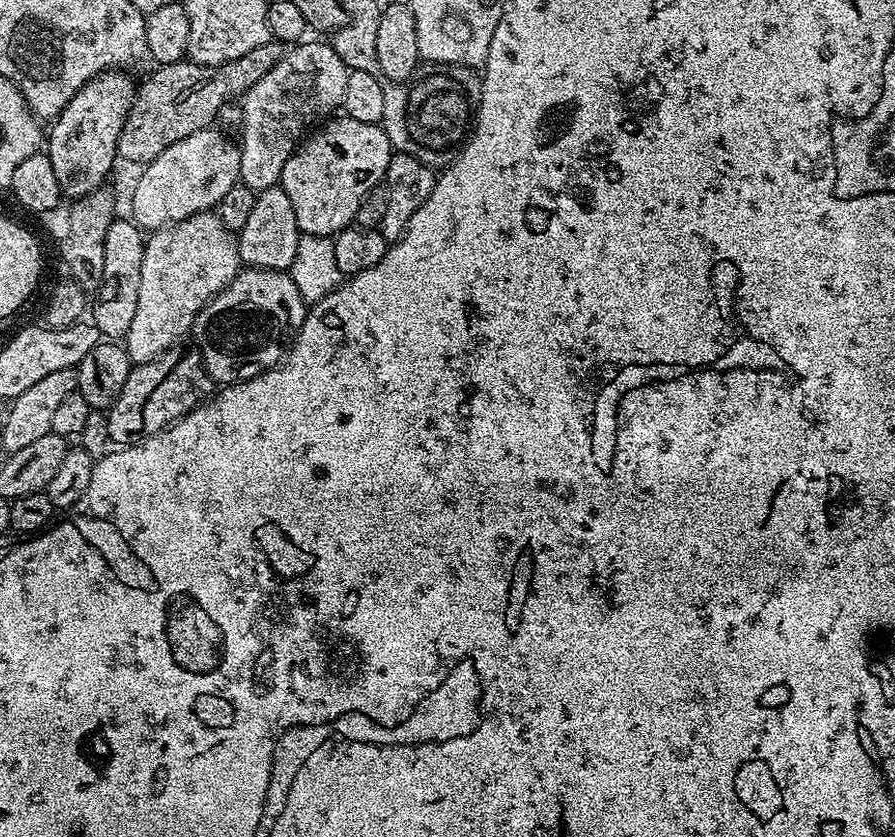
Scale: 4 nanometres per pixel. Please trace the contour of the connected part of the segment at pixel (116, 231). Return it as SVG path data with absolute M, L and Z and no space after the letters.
M117 218L112 221L110 230L106 230L106 262L102 266L102 278L100 286L94 293L94 299L90 304L90 320L95 324L101 337L104 338L124 338L130 330L130 322L134 322L134 310L138 310L138 285L142 283L142 254L146 236L143 231L131 219Z

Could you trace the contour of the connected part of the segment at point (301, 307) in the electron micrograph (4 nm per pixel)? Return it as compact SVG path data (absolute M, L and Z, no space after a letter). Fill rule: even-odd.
M245 267L202 311L196 313L190 336L196 339L193 340L194 347L200 352L208 376L217 385L227 386L275 368L284 359L286 349L302 326L305 315L306 302L302 294L298 294L298 286L294 286L287 271Z

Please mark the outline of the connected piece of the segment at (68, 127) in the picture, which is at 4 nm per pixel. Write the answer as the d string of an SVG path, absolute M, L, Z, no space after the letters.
M111 70L95 76L90 82L80 84L72 97L67 97L64 108L59 116L51 121L46 132L46 151L54 166L54 175L58 177L61 193L68 198L89 196L105 183L104 179L112 172L112 163L117 163L118 138L122 134L122 126L126 122L126 114L130 114L130 106L136 97L137 81L128 77L124 70Z

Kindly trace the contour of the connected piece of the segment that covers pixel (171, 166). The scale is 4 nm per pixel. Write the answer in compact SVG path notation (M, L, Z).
M219 127L203 128L198 134L190 134L190 138L182 138L182 142L174 142L158 158L143 165L140 177L136 180L136 189L132 192L131 219L141 229L159 230L179 220L190 218L199 212L215 209L226 198L226 190L230 190L240 179L240 145L224 132L219 132Z

